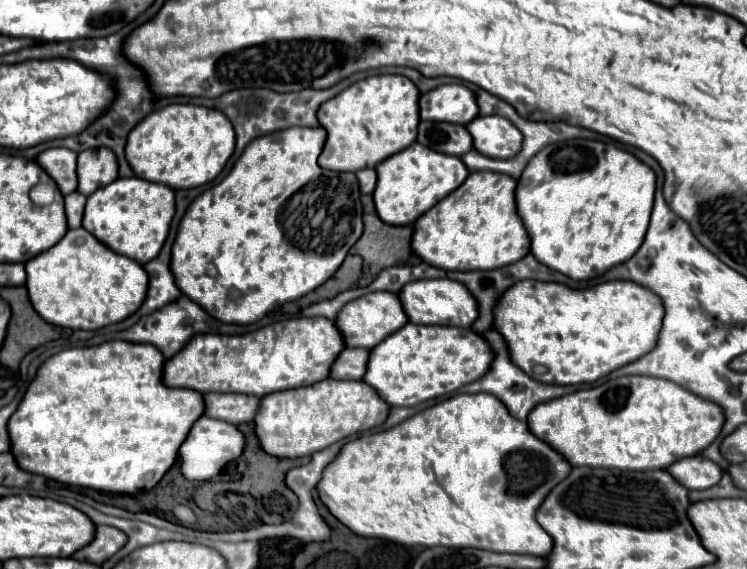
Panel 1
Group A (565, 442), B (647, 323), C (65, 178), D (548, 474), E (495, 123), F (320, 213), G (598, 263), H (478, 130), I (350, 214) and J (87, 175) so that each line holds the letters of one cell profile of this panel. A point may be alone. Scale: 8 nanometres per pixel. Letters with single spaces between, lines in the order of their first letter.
A
B
C
D
E H
F I
G
J

